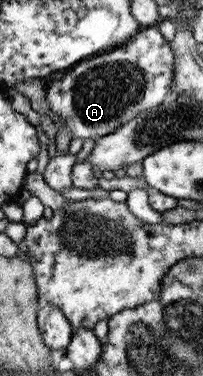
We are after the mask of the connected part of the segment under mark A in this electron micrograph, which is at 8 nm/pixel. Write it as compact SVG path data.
M154 24L141 27L140 33L126 44L68 69L60 80L51 80L46 99L50 111L61 116L64 128L73 138L97 139L113 133L144 111L172 101L174 82L175 50Z

